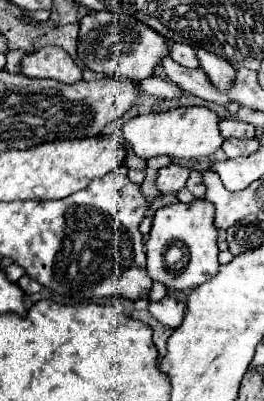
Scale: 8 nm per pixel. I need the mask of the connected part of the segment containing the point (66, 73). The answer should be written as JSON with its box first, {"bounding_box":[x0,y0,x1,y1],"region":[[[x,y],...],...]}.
{"bounding_box":[21,46,81,84],"region":[[[43,46],[21,60],[21,74],[27,78],[47,78],[61,84],[81,80],[81,68],[59,46]]]}

